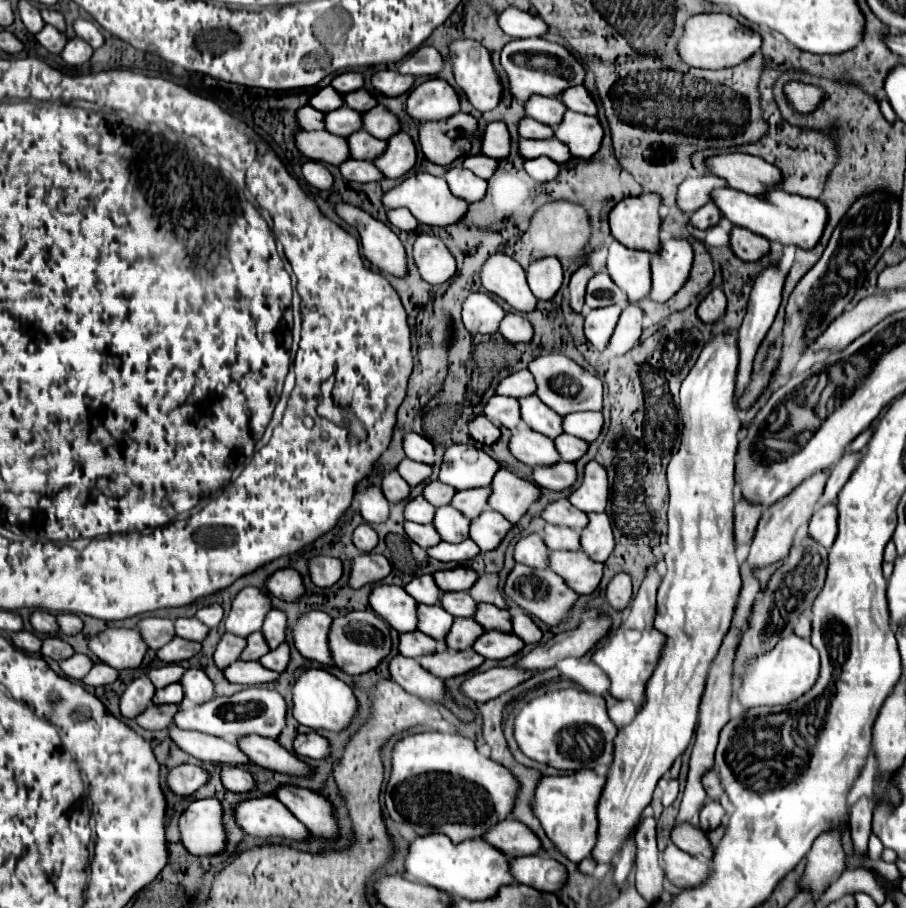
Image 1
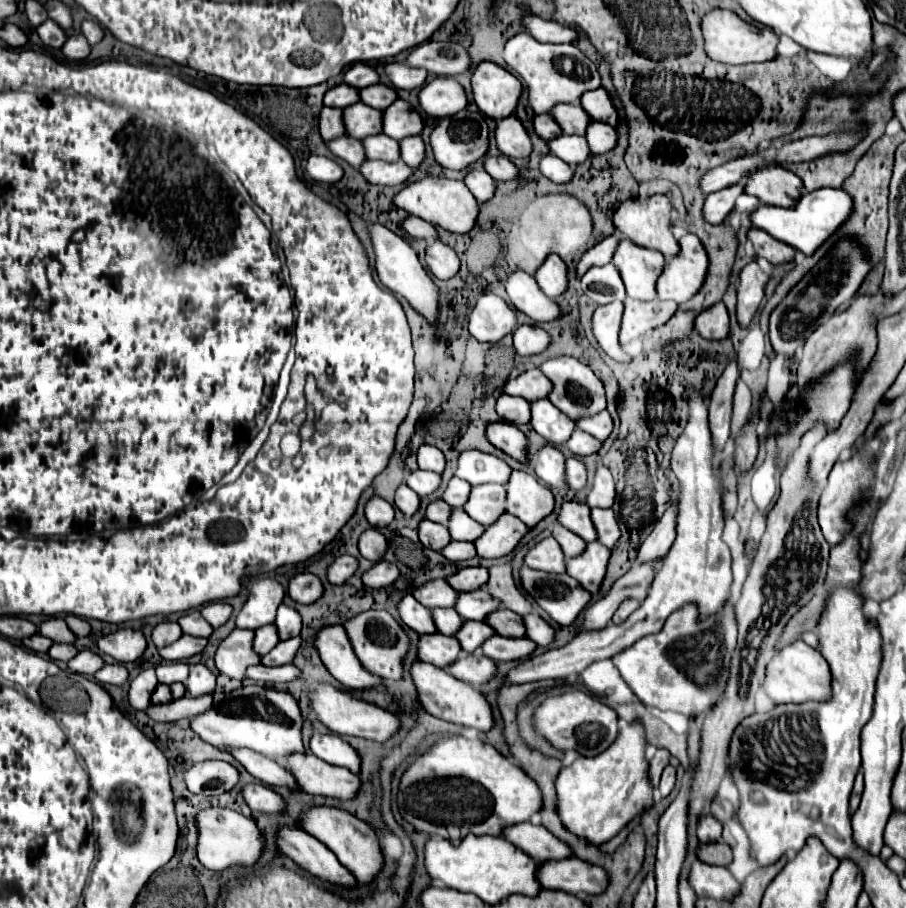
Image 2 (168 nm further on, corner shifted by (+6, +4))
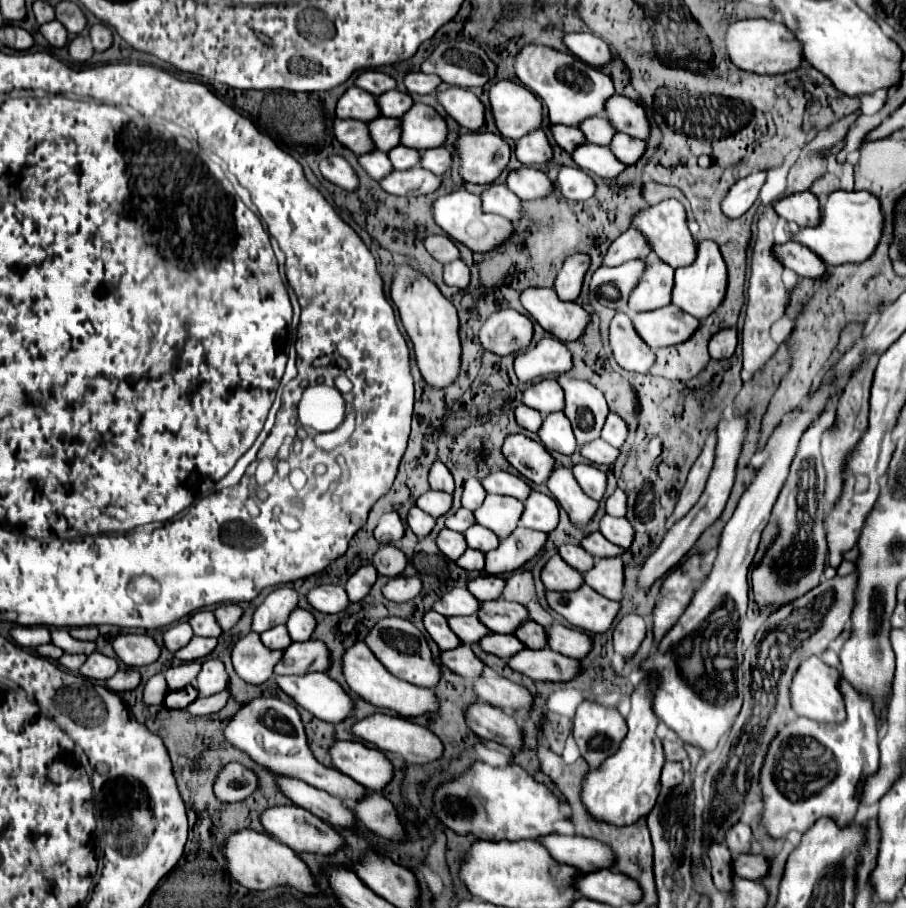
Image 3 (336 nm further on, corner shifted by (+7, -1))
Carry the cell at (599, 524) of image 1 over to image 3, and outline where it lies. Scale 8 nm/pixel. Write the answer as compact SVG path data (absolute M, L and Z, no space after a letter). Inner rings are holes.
M603 515L599 521L599 531L601 531L601 535L607 537L607 541L621 545L623 549L627 549L633 541L633 527L623 517Z

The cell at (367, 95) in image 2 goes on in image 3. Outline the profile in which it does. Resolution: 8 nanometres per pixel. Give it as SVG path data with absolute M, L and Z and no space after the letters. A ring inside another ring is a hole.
M397 89L387 91L377 97L377 107L379 107L381 115L385 115L385 117L401 117L411 105L413 105L411 95L401 93Z

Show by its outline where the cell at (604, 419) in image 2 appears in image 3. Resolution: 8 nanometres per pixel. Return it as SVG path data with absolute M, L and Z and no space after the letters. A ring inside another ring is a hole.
M609 413L607 421L605 421L603 429L601 429L601 439L605 439L609 445L613 445L613 447L619 449L623 445L625 437L627 437L627 425L625 425L625 421L619 415Z

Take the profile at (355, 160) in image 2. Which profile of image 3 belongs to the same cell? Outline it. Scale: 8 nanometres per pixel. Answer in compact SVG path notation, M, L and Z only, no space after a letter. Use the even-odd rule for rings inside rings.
M373 151L373 153L363 153L359 155L359 165L367 171L367 175L375 181L379 181L381 177L385 177L387 173L393 171L391 167L391 161L387 159L387 153L381 153L381 151Z

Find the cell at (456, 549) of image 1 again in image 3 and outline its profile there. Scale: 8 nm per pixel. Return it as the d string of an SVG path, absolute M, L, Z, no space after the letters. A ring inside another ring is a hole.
M465 549L465 553L455 563L459 567L467 569L467 571L473 571L473 569L483 571L483 567L485 567L485 555L481 551L477 551L477 549Z

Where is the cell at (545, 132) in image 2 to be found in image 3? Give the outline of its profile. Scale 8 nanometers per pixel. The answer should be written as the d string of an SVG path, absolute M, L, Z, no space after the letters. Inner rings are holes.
M551 125L551 133L553 133L553 139L555 143L571 153L579 143L585 143L585 137L583 133L577 129L577 127L569 127L569 125Z

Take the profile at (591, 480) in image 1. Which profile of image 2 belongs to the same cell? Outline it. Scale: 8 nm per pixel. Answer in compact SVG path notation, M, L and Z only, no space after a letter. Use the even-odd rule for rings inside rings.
M598 466L596 470L596 480L588 492L586 504L590 508L612 508L616 498L616 488L614 488L614 478L606 466Z

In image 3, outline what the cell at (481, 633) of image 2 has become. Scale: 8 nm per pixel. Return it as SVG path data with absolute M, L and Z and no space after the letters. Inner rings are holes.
M487 633L485 637L481 637L479 645L481 645L483 651L493 653L493 655L497 655L501 659L507 659L507 657L515 655L517 651L525 649L521 645L521 641L517 641L517 637L507 635L507 633Z

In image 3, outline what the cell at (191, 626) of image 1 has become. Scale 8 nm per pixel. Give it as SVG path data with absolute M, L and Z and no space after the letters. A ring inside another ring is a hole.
M197 611L189 617L189 625L193 629L195 635L199 637L219 637L221 635L221 627L217 625L215 617L211 611Z

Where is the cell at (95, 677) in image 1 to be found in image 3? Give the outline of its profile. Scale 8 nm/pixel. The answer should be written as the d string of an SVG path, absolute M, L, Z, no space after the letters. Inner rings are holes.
M121 669L111 679L107 679L105 685L107 685L107 689L121 693L121 691L135 689L139 685L139 681L141 681L139 671L135 671L135 669Z

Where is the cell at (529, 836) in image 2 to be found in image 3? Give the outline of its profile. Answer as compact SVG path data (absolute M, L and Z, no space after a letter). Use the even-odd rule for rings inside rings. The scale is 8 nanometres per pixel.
M555 833L539 837L537 841L549 851L549 855L555 861L563 865L571 865L579 869L581 873L613 867L613 853L601 841L585 839L579 835L565 837L565 835L555 835Z

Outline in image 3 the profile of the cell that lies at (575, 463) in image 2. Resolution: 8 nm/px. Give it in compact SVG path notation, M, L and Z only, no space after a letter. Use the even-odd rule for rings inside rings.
M573 465L573 475L579 483L579 487L595 501L599 501L603 497L603 491L605 491L605 473L599 471L597 467L593 465Z

